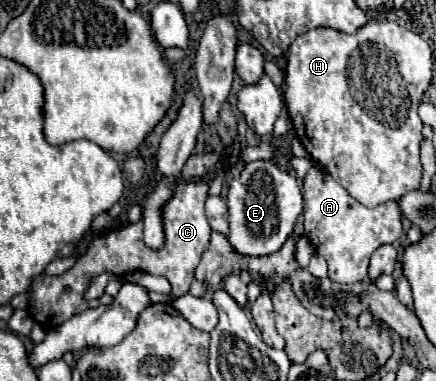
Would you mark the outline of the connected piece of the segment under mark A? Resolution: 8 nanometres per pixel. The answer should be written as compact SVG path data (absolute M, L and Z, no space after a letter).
M312 168L304 178L304 234L312 242L312 246L324 254L328 262L328 276L340 284L348 282L362 282L368 276L368 260L376 248L382 244L396 242L402 230L402 212L398 202L384 202L376 208L366 208L358 200L354 200L346 188L342 188L326 170Z

